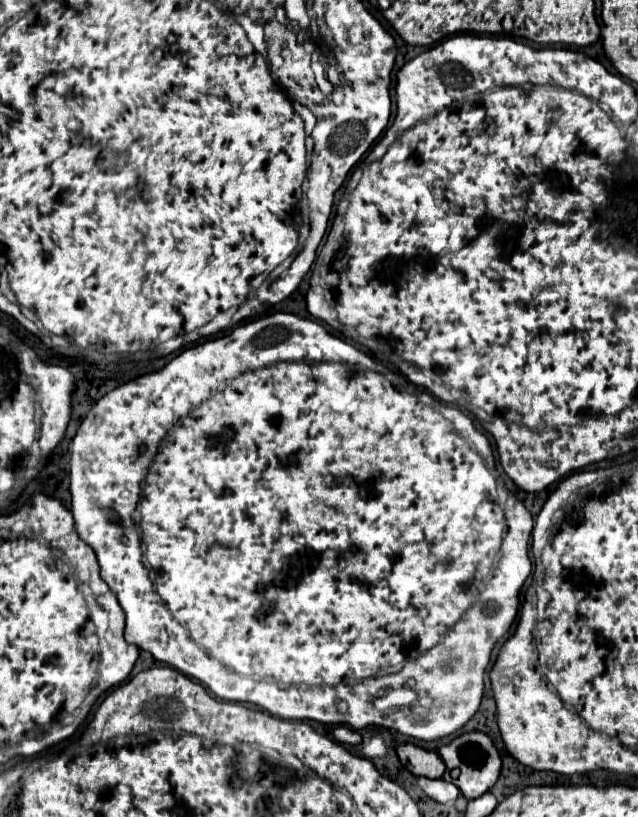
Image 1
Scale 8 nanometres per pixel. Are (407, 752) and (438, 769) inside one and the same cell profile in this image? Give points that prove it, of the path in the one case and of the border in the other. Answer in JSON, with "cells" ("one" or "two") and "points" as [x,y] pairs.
{"cells":"one","points":[[424,761]]}

